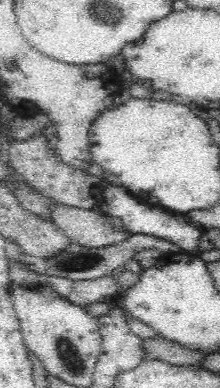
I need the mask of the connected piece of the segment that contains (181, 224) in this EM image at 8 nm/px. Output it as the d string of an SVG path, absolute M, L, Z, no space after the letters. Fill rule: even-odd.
M117 186L102 188L97 207L102 214L120 218L123 221L123 227L132 234L147 234L175 244L184 258L191 258L199 252L199 238L201 238L202 230L191 223L184 214L137 202L130 192L127 192L125 188L117 188Z

